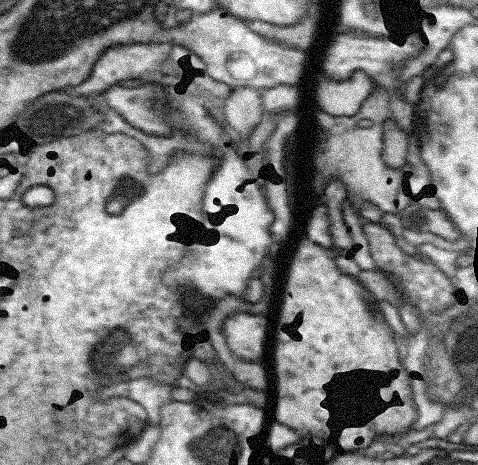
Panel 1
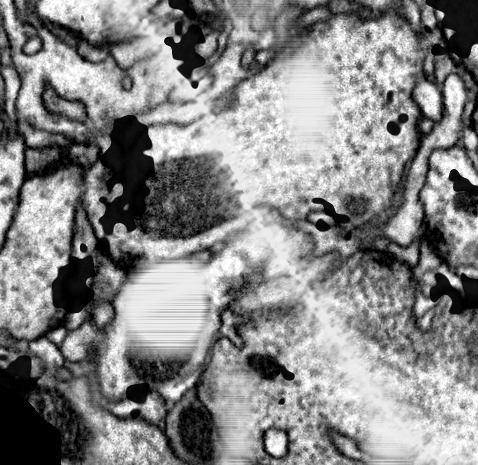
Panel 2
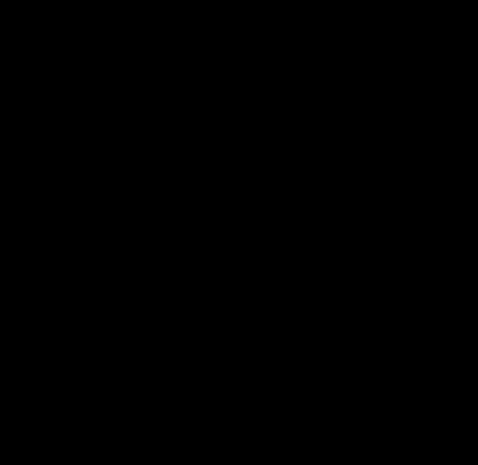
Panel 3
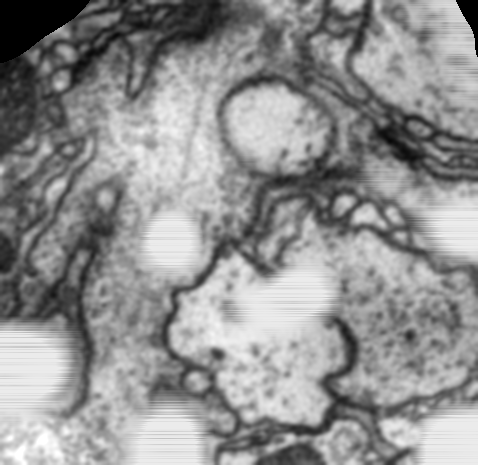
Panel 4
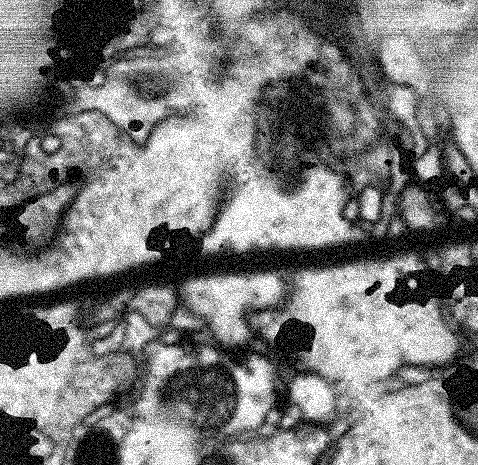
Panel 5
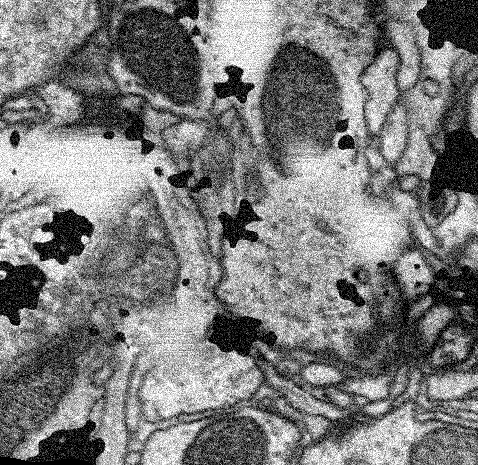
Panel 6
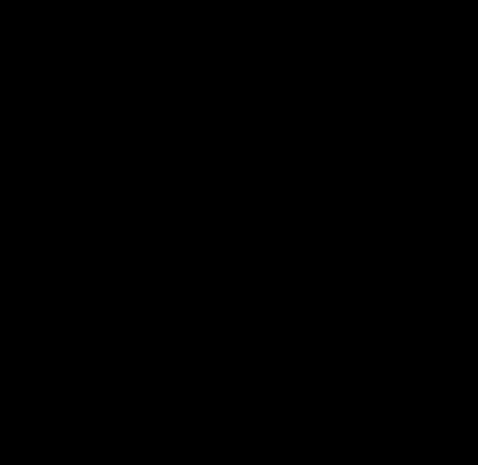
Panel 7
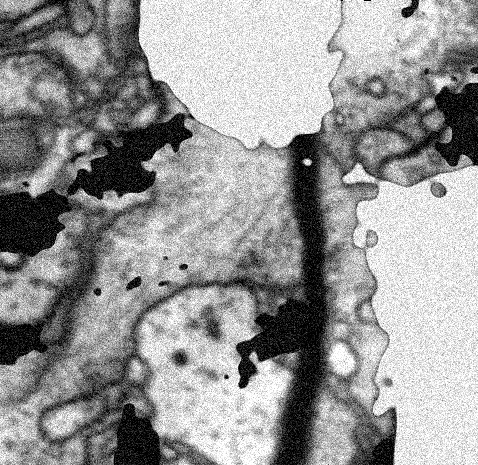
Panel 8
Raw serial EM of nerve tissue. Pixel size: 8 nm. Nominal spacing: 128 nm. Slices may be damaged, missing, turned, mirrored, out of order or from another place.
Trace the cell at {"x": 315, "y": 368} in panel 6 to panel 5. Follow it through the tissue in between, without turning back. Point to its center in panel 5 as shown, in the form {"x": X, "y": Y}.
{"x": 316, "y": 396}

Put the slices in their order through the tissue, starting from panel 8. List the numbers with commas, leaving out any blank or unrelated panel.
8, 4, 5, 1, 2, 6

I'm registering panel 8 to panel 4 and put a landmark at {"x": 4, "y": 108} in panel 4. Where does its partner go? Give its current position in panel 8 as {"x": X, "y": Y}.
{"x": 124, "y": 32}

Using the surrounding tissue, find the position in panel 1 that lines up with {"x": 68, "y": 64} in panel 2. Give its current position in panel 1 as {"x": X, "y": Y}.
{"x": 411, "y": 69}

